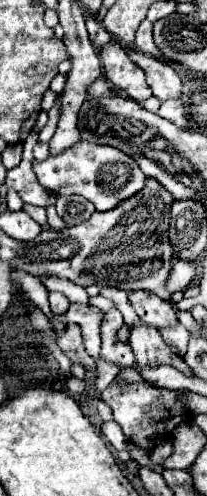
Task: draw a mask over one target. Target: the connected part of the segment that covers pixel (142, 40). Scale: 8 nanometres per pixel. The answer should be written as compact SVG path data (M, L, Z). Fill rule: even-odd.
M144 19L136 31L136 37L134 37L134 47L142 53L148 53L148 55L154 55L154 57L162 57L160 51L156 49L154 41L152 41L152 23L148 19Z

